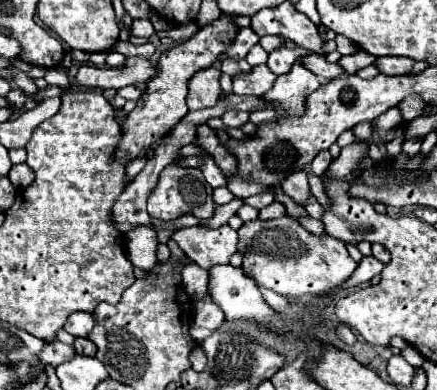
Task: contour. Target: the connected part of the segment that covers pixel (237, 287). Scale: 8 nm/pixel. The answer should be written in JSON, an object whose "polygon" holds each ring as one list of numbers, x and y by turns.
{"polygon":[[225,264,215,266,209,270,209,274,209,294,213,296,213,302,225,312,227,320,255,318,259,324,275,324,275,328,281,330,283,320,271,310,257,284,247,278,241,268]]}

